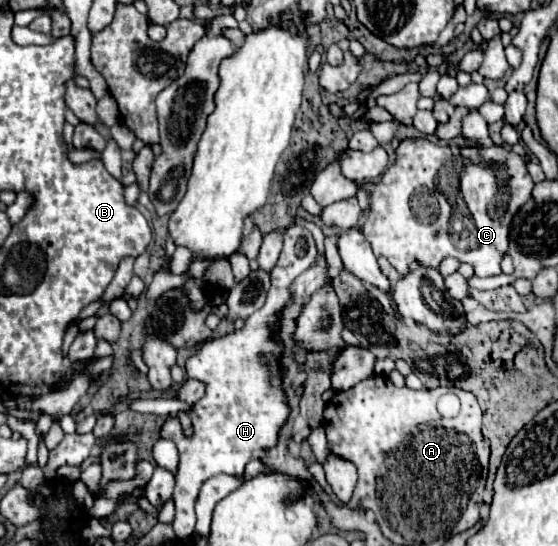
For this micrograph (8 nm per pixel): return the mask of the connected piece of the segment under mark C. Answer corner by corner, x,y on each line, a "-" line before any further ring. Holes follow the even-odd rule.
407,137
403,141
399,141
397,149
395,149
395,163
389,165
383,173
383,177
379,177
379,181
375,183
353,183
349,179
345,179
341,175
339,163
333,161
327,169
323,169
317,179
311,185
311,195
315,197
315,201
323,208
333,202
348,199
351,195
357,195
357,189
363,189
367,193
369,199
369,215
365,219
363,225
363,235
367,237
367,241
373,247
373,253
379,257
387,257
389,263
401,273
407,275
411,269
411,263
417,261
425,267
439,267
439,263
445,257
455,257
461,263
469,263
475,269
477,277
491,277
491,275
499,275
501,273
501,259
503,255
509,251
509,229
511,229
511,221
515,211
519,211
519,205
523,205
529,197
531,197
531,189
533,189
533,179
527,173
527,165
525,161
513,153
511,149
503,147
503,145
491,145
491,147
449,147
431,139
421,139
421,137
-
455,157
459,157
459,161
463,163
463,173
459,175
459,191
461,197
465,201
463,205
451,205
447,201
447,195
443,195
439,191
439,187
443,185
443,169
455,169
449,163
449,159
455,161

